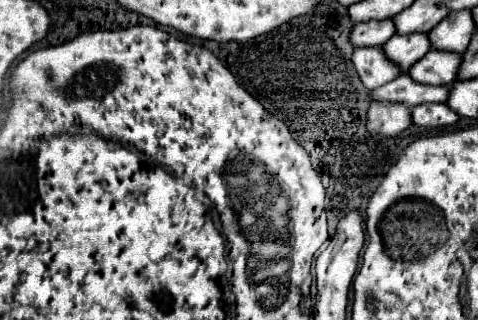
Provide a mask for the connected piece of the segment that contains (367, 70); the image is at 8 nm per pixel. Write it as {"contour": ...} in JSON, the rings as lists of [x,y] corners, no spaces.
{"contour":[[[364,46],[364,48],[356,48],[352,54],[352,62],[362,78],[362,84],[368,90],[380,88],[382,84],[402,76],[402,68],[398,64],[394,64],[380,46]]]}

